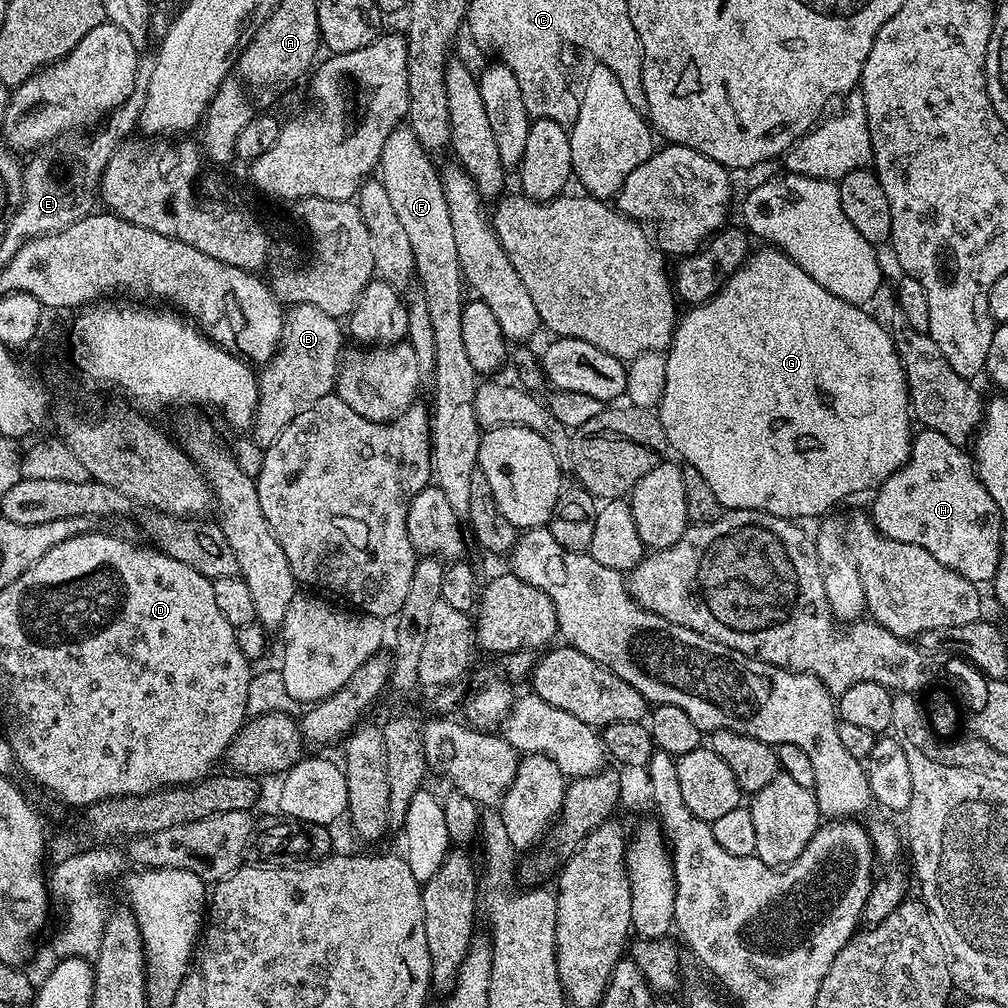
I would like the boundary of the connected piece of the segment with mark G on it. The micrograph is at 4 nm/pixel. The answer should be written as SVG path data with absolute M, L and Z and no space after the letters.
M760 246L760 249L753 251L745 260L744 265L737 270L733 276L729 276L725 280L720 289L712 296L711 300L705 304L698 304L687 309L688 313L681 315L676 322L676 332L672 335L672 342L666 349L664 361L666 362L666 386L662 386L662 398L658 405L658 415L660 417L660 425L668 439L668 447L674 453L684 456L683 463L689 468L698 470L698 474L702 474L702 478L706 478L706 483L710 485L710 490L714 490L714 495L718 497L718 502L728 510L734 508L745 508L746 510L758 510L766 514L774 514L781 516L784 520L799 521L800 516L816 516L820 518L825 515L835 504L843 502L847 496L852 496L855 492L864 492L867 488L875 489L890 478L890 474L894 474L903 464L908 461L908 455L912 449L912 437L914 435L914 417L908 399L908 379L904 373L902 362L896 353L896 347L892 341L892 333L887 327L884 328L872 316L864 313L863 307L846 302L842 298L838 298L834 294L830 294L830 290L826 290L822 286L818 286L818 282L814 282L814 278L810 278L810 274L806 274L806 270L802 270L802 266L798 266L792 261L783 250L771 246Z

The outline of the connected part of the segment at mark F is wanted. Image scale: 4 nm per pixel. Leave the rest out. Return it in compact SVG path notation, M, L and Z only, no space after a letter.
M397 126L386 138L380 154L378 178L382 186L386 186L386 195L394 206L394 214L402 222L406 235L410 237L410 250L414 250L416 263L415 279L418 287L424 291L426 310L430 310L430 323L434 326L434 370L432 371L432 404L430 403L430 419L432 421L432 475L435 487L446 494L446 502L456 515L467 517L470 510L470 477L478 471L478 450L482 429L476 420L474 398L478 387L478 374L474 366L470 366L470 358L466 358L466 346L462 342L462 310L465 300L460 298L460 290L464 288L458 262L458 246L454 246L454 229L450 222L450 210L446 206L446 196L442 190L440 173L437 165L432 165L430 154L418 142L414 130L407 126Z

